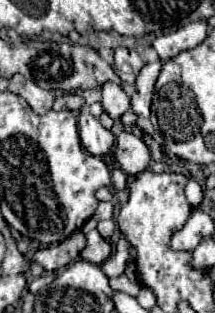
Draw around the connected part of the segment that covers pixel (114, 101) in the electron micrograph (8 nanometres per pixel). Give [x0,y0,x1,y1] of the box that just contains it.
[103,82,131,120]

